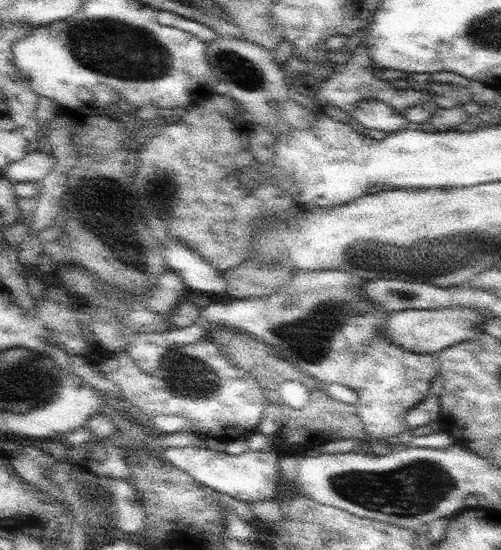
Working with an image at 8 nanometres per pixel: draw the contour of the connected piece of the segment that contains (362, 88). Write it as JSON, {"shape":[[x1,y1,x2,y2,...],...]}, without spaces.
{"shape":[[365,42,362,44,363,45,360,43,357,46,356,50,352,53,351,59,340,67,340,71,333,73,321,82,320,88,314,95,314,99,319,103,318,112,324,114,325,105,335,105,335,107,340,107,343,111,351,115,352,111,362,99,375,98,378,99,378,101,389,103,393,109,404,114,415,104,437,99,437,96,429,94,426,90,415,91,411,87,403,89,395,88,391,87,387,81,378,79,375,73,373,73,373,69,369,67,369,64,374,62,371,57,369,57,369,49,365,47]]}

